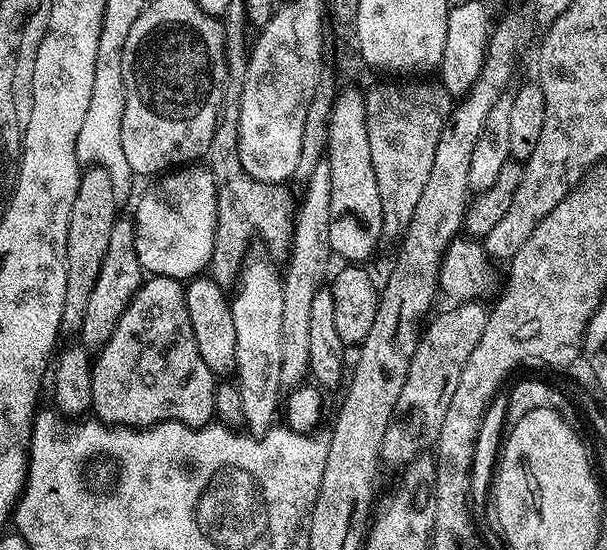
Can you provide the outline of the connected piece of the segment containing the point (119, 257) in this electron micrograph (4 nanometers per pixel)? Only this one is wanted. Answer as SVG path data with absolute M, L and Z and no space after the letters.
M118 217L114 220L112 231L108 236L108 249L104 252L104 263L100 265L100 275L96 277L96 285L92 288L88 300L88 310L84 313L84 325L80 332L81 346L91 353L102 350L116 329L116 321L128 309L128 301L138 291L144 281L144 272L136 257L136 233L133 218Z

